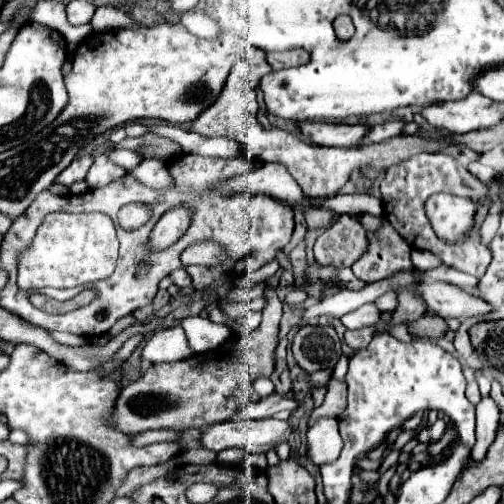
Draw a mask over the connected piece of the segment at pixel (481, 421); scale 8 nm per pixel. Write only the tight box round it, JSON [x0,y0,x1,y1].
[472,397,500,461]

